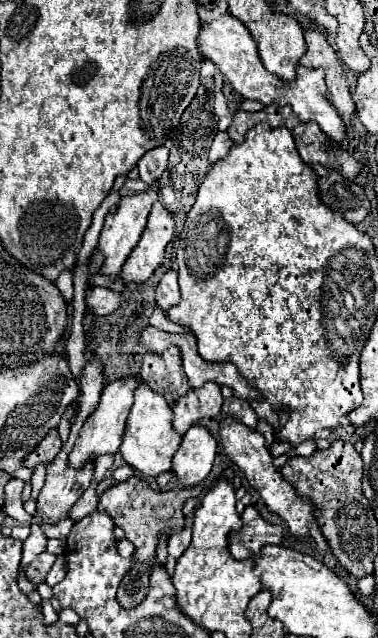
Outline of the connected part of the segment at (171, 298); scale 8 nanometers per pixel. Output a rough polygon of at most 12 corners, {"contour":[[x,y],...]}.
{"contour":[[171,269],[157,285],[163,313],[181,301],[177,271]]}

